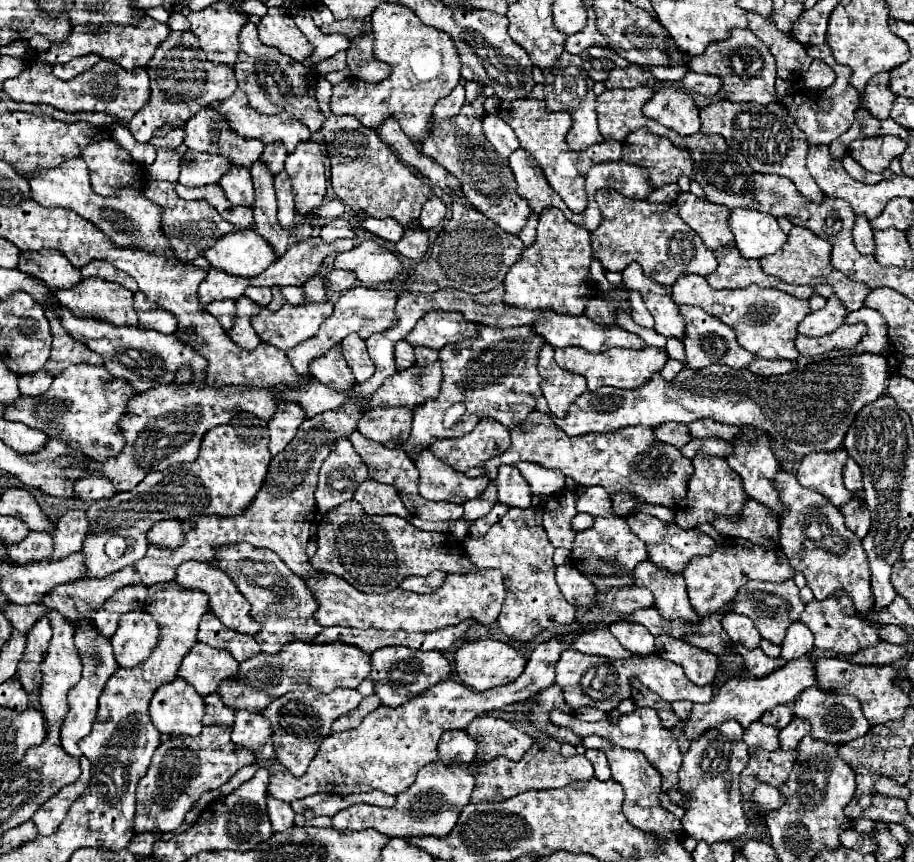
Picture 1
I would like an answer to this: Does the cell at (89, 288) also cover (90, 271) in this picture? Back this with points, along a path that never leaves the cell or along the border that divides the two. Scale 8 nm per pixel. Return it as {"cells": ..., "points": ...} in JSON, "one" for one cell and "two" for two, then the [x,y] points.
{"cells":"two","points":[[83,278],[99,277],[106,281],[116,282],[127,287],[135,294]]}

